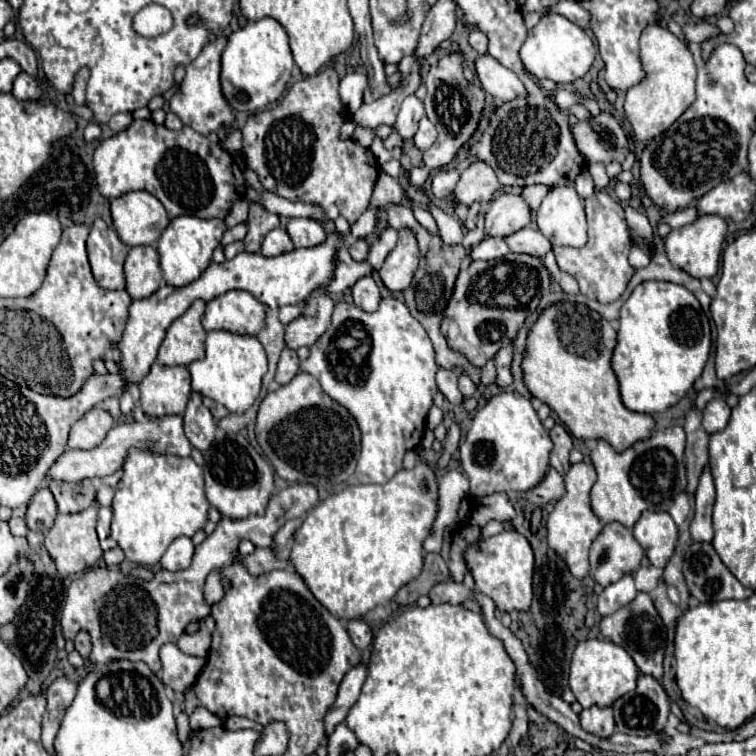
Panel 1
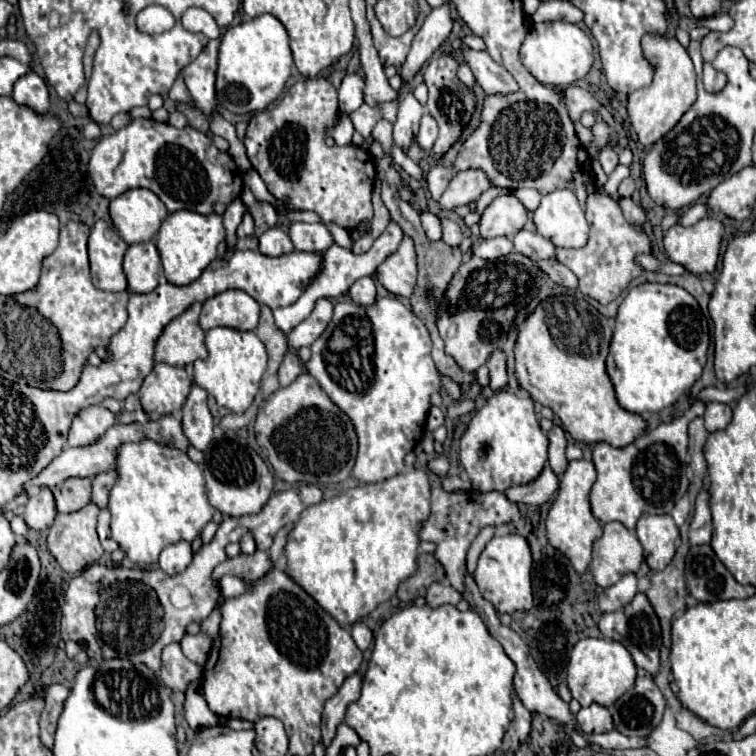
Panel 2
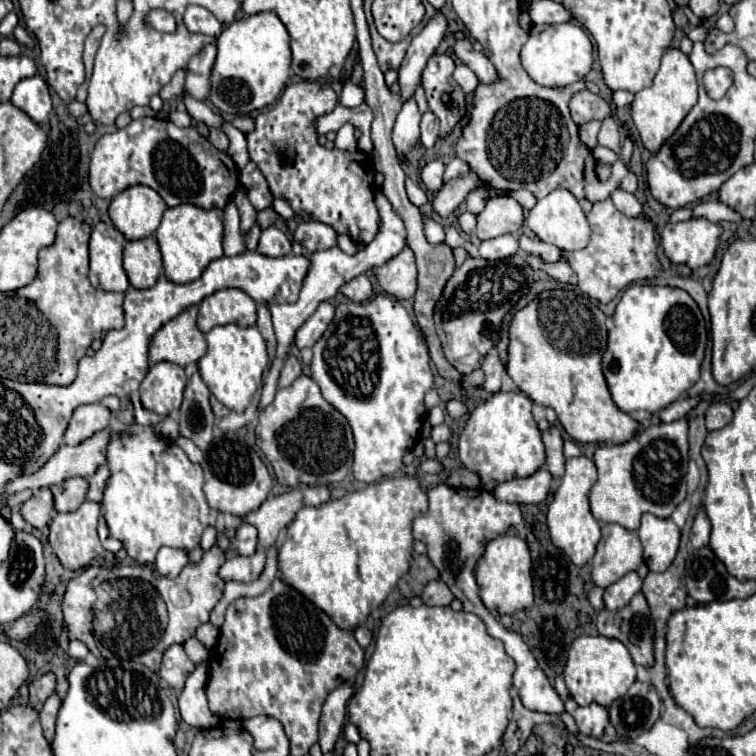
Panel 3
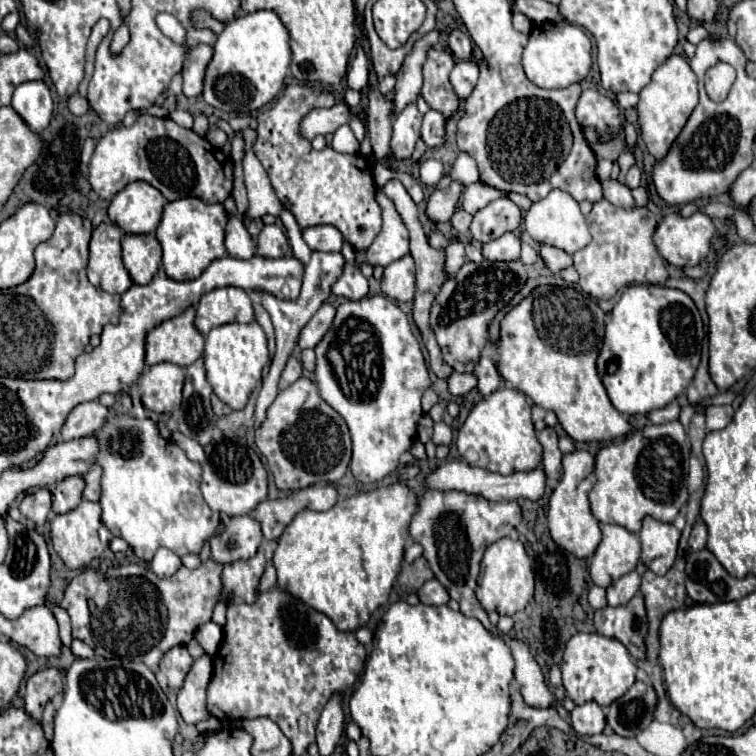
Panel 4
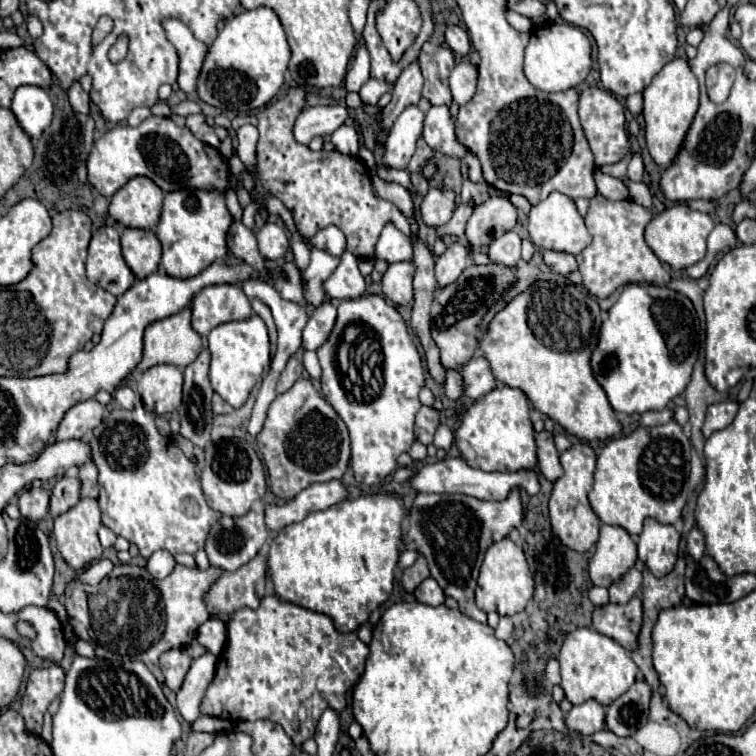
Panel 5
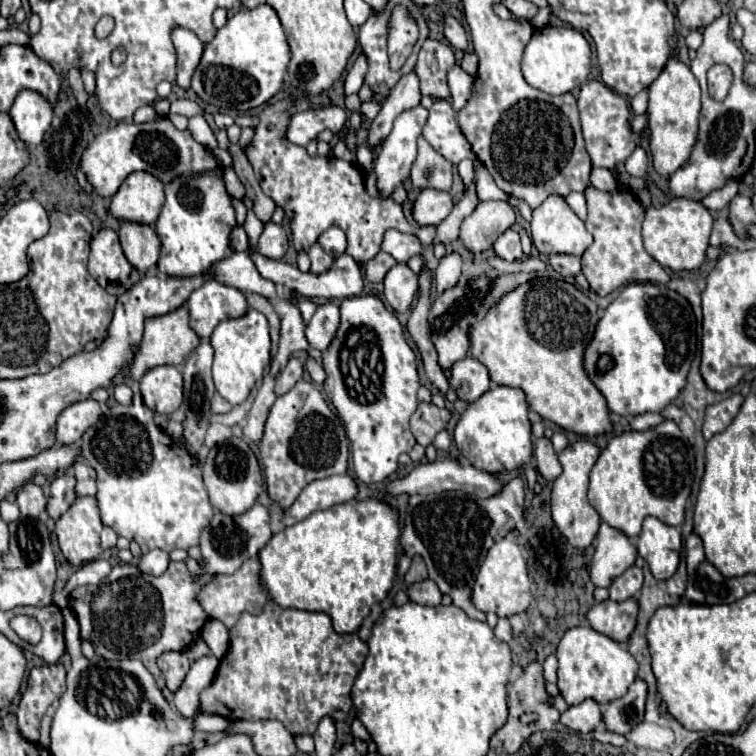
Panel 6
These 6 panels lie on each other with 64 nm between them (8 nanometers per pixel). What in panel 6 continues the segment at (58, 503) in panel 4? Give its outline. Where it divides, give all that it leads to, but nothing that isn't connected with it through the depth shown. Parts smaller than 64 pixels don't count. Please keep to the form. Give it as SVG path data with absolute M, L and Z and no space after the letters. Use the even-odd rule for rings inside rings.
M62 474L52 480L50 498L48 498L48 506L46 506L50 518L58 520L70 508L70 504L76 500L74 484L76 484L76 480L72 474Z

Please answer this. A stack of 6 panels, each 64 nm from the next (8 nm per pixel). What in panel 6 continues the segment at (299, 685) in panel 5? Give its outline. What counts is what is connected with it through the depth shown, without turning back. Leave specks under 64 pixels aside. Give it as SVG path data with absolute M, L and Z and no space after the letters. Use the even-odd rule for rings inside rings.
M270 600L260 616L242 614L236 626L230 628L230 648L220 660L214 682L200 694L200 710L224 716L226 720L274 718L280 720L290 734L314 734L324 716L332 717L335 722L347 718L352 710L350 690L366 654L366 642L356 634L334 632L328 614L280 608Z

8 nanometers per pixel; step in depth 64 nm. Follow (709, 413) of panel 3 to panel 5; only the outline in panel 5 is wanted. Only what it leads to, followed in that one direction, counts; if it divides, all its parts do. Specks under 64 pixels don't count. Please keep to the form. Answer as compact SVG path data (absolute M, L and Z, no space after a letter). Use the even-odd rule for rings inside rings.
M728 400L728 402L718 402L718 404L710 404L708 412L706 412L706 422L704 422L704 436L708 438L712 432L726 428L734 416L738 412L738 402L736 400Z

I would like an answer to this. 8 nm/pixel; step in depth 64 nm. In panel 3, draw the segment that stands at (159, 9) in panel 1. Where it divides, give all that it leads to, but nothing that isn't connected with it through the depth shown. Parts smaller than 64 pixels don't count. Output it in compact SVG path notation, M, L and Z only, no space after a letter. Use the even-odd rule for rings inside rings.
M152 10L148 14L148 22L152 28L162 30L162 32L176 32L176 20L170 12L166 10Z

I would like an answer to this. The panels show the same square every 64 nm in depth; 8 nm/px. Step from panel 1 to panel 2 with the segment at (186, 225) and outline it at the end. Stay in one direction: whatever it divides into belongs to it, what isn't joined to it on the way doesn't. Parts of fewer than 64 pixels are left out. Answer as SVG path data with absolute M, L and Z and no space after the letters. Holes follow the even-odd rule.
M176 210L166 216L162 222L158 236L156 236L156 246L162 256L164 264L164 276L172 284L190 284L200 276L200 272L218 258L218 244L224 242L224 226L222 226L222 216L220 214L198 214L192 210Z

